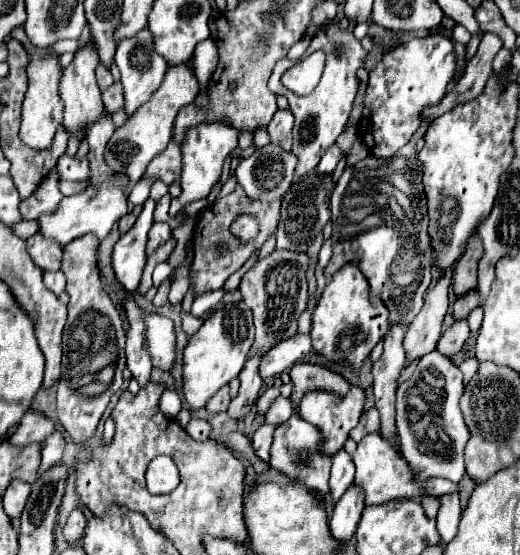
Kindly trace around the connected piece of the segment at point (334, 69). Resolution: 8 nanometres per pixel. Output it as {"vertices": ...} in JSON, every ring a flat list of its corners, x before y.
{"vertices":[[331,22,325,24,313,38,311,44,307,48,305,54,313,54,315,50,325,50,327,54,327,62,325,62,325,72,321,76,319,86,307,94,307,96,295,96,293,92,289,92,287,88,283,88,283,84,279,82,279,66,273,70,273,76,269,78,269,90,273,90,279,96,285,96,289,100,289,110,295,116,295,126,293,126,293,148,291,152,299,158,297,164,297,176,295,182,303,176,307,176,309,172,313,172,313,168,319,164,319,158,323,156,323,152,333,146,335,138,343,132,349,114,351,114,351,106,359,88,359,78,357,78,357,70,363,68,365,58,367,58,367,50,361,46,361,42,353,36,351,30,341,28,339,22]]}

